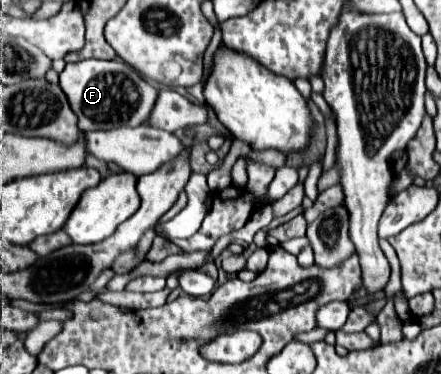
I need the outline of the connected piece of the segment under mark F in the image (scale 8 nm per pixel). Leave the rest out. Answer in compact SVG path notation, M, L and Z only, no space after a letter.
M85 59L79 63L69 63L59 75L59 85L69 99L73 113L77 115L79 131L143 125L143 121L151 115L157 97L157 89L151 87L123 59L113 59L113 61Z

